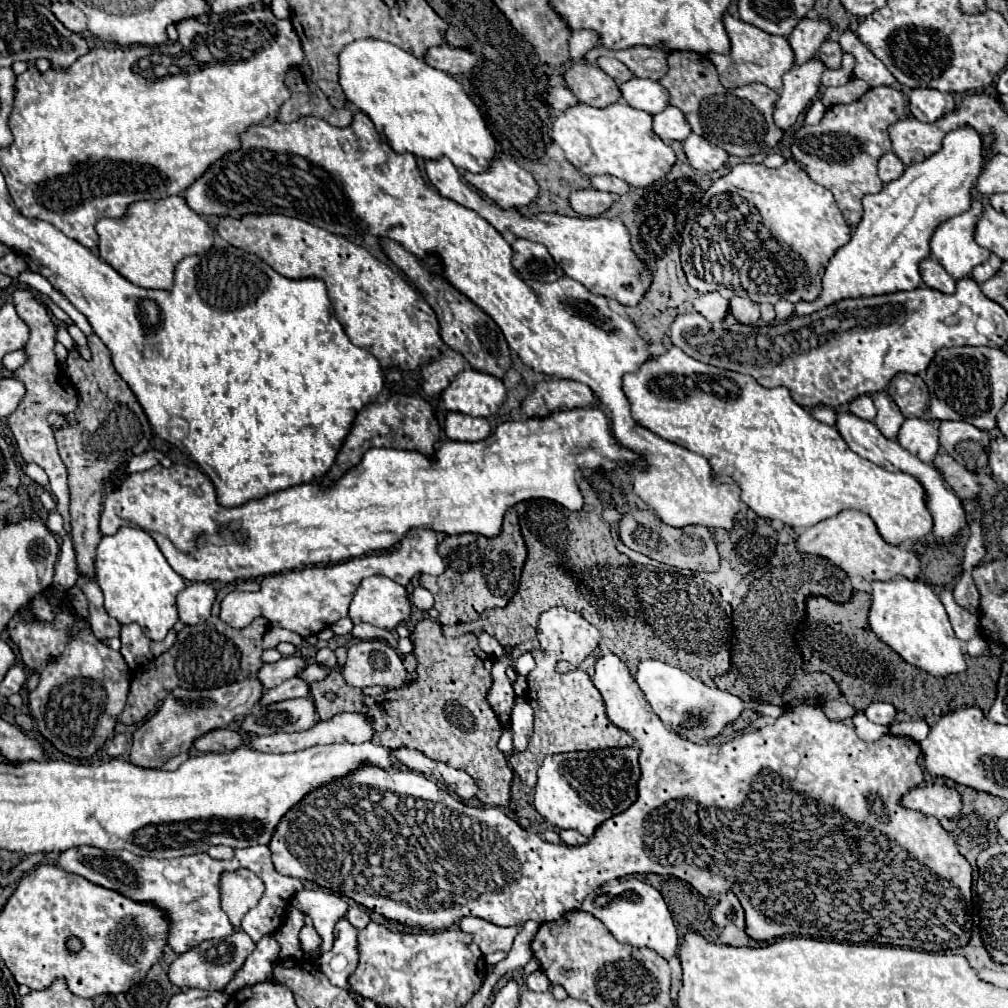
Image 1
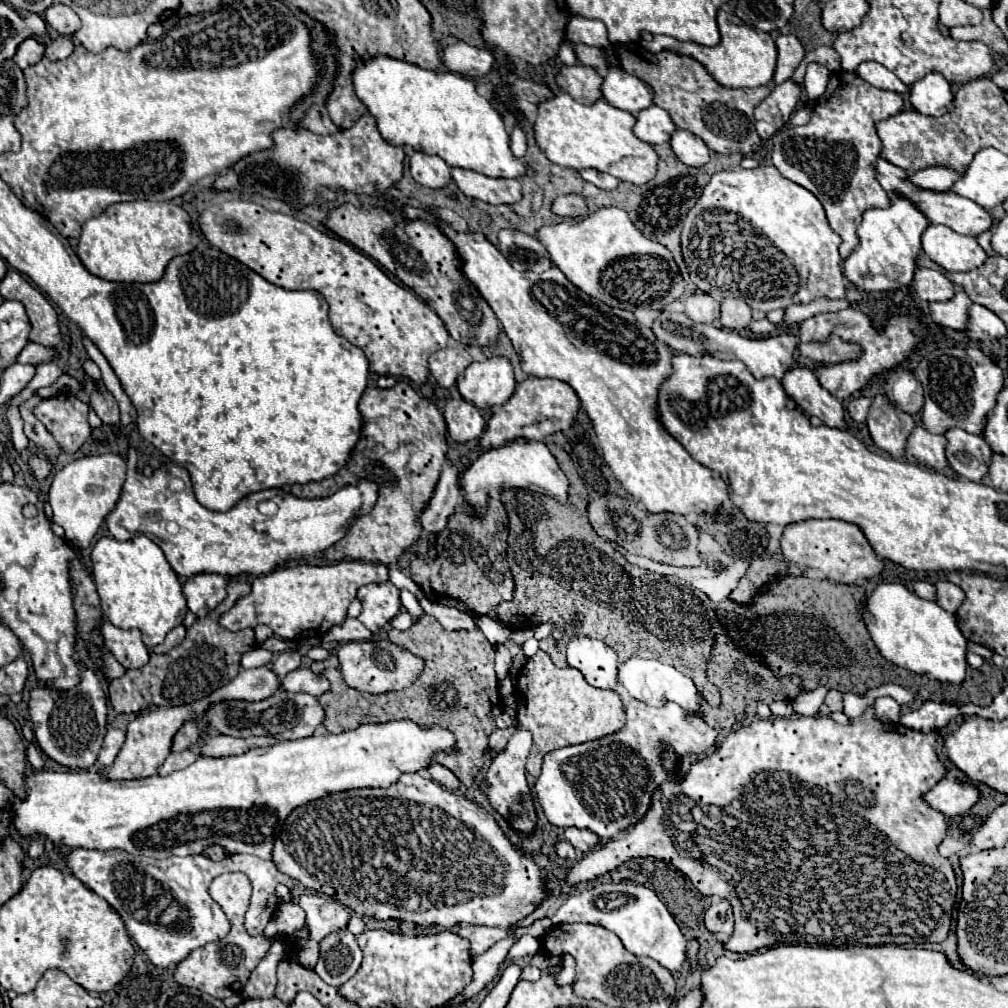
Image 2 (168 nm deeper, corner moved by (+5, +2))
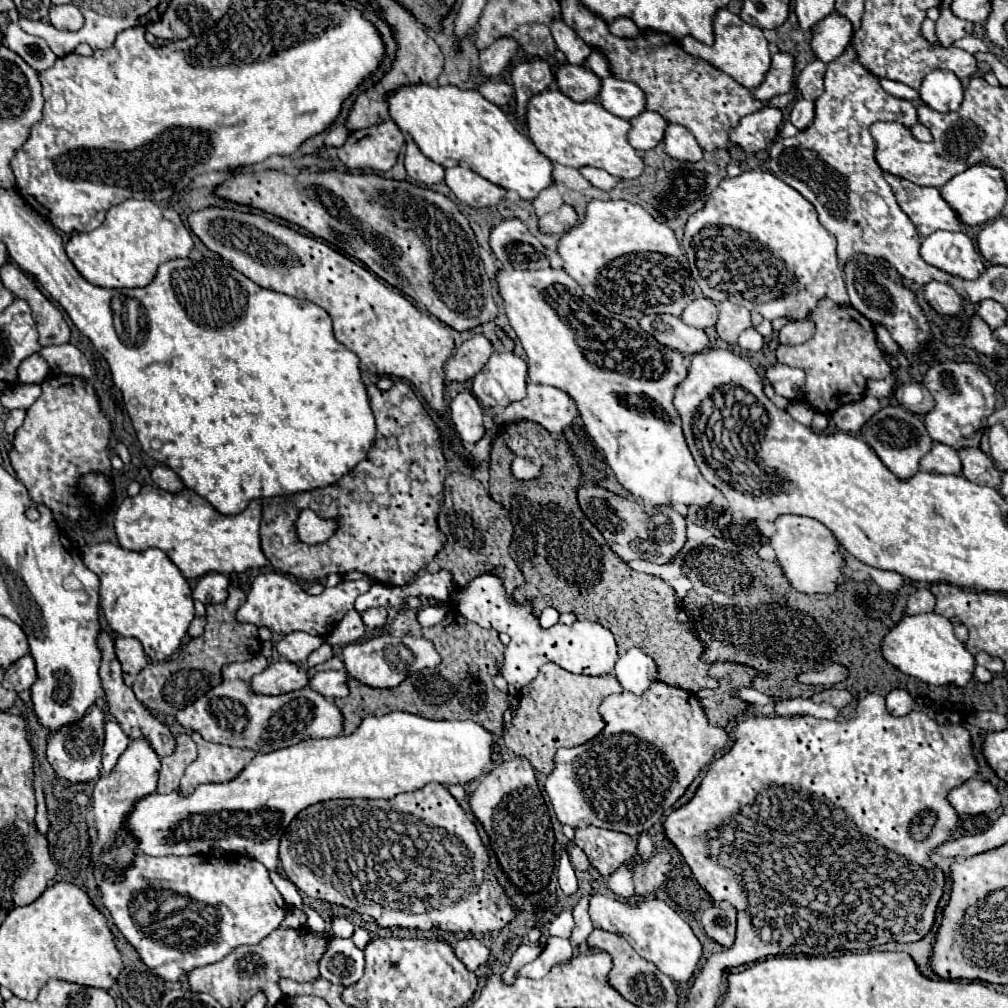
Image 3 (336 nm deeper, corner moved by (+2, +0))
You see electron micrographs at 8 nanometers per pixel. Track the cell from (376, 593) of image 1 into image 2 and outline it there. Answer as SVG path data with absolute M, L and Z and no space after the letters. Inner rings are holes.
M392 582L362 586L358 590L358 598L364 606L358 620L372 632L378 632L386 622L390 622L400 612L398 588Z

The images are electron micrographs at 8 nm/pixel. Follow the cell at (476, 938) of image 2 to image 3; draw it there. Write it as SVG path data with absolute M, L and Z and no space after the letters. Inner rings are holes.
M477 938L459 940L455 944L455 952L471 972L475 972L489 958L489 948L485 944L481 944Z

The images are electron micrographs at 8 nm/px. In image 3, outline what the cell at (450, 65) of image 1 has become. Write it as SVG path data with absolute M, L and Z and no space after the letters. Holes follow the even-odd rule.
M503 38L479 52L479 70L483 76L499 76L517 54L517 42Z

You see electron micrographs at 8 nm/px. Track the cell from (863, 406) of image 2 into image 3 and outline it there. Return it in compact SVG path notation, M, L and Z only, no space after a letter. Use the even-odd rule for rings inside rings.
M863 396L859 402L843 404L835 414L835 424L843 432L857 432L861 426L881 408L881 402L873 396Z

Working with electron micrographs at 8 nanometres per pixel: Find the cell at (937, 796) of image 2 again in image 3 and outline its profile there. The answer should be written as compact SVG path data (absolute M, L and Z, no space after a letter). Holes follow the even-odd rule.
M971 778L947 794L949 804L957 814L985 814L999 808L1001 798L991 782Z

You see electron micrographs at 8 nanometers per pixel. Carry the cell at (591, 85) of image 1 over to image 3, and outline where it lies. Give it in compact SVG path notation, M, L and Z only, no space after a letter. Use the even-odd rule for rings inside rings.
M565 64L557 70L555 78L561 92L575 102L595 100L601 92L601 78L595 72L591 72L587 66Z

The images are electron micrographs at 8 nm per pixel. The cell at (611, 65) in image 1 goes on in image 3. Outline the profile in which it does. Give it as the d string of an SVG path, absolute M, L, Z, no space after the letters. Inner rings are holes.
M555 20L551 24L551 32L557 48L567 56L569 64L585 64L587 56L591 54L589 44L585 44L563 20Z

